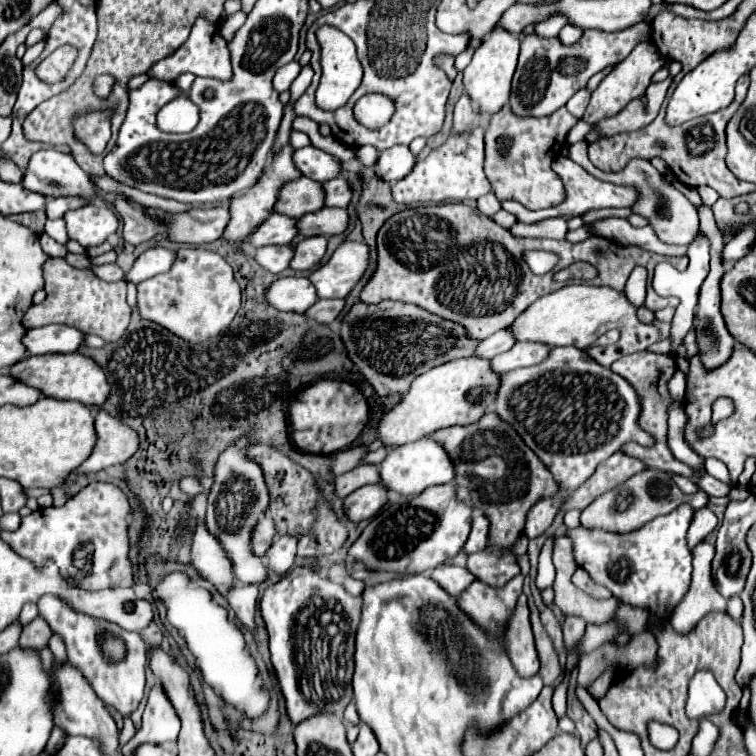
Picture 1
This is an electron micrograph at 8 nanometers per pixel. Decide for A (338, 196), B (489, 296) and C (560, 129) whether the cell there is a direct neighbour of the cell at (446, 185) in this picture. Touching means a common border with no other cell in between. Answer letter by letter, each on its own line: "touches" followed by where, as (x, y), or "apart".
A: apart
B: touches (440, 203)
C: touches (484, 160)

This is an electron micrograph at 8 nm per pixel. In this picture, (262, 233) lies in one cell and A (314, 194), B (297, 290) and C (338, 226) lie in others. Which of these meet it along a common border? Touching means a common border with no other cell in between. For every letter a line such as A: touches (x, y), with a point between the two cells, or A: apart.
A: touches (288, 214)
B: apart
C: touches (298, 226)

